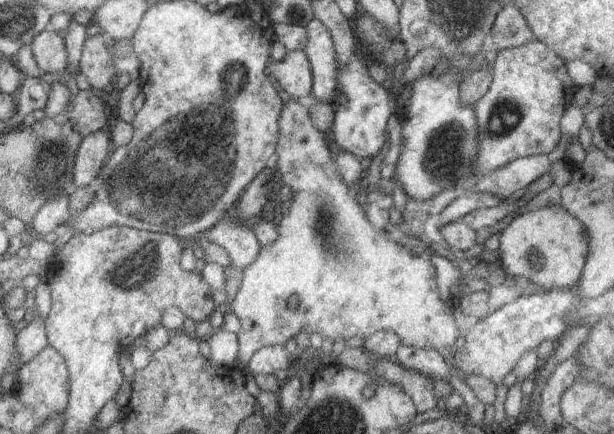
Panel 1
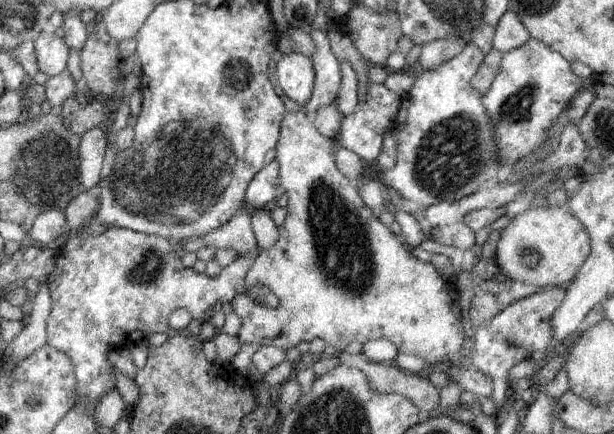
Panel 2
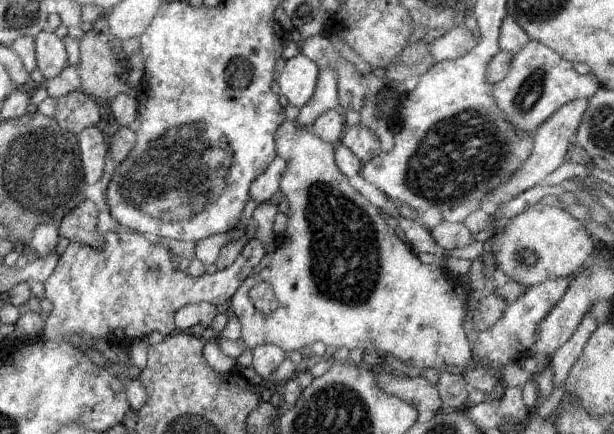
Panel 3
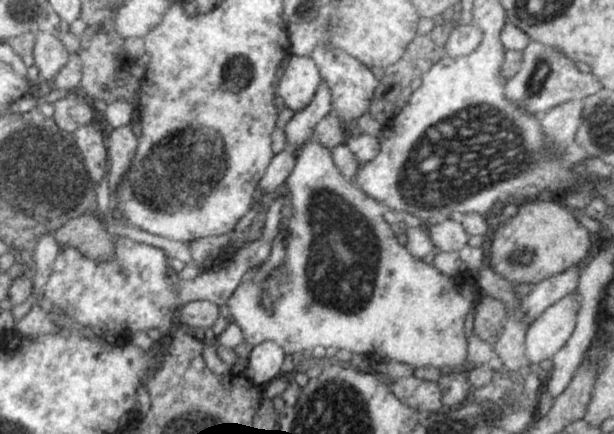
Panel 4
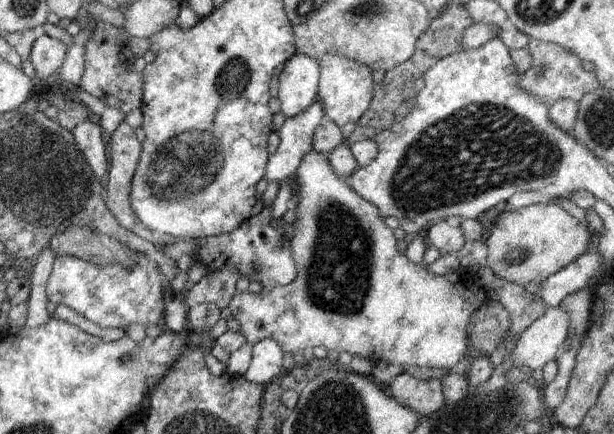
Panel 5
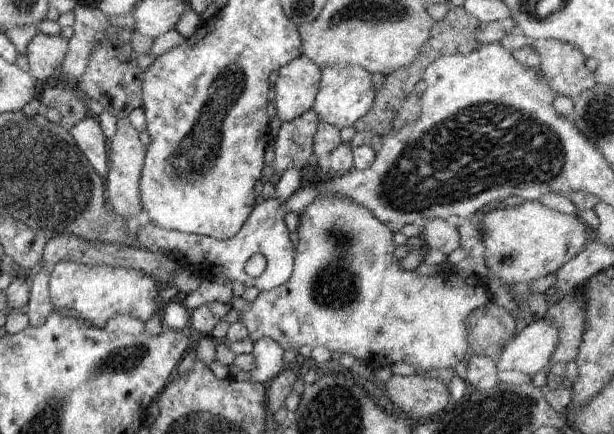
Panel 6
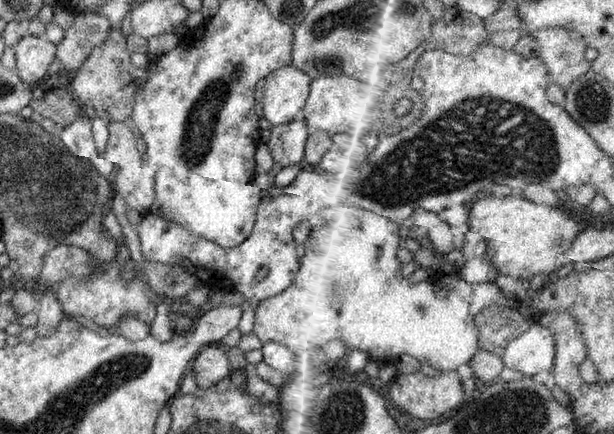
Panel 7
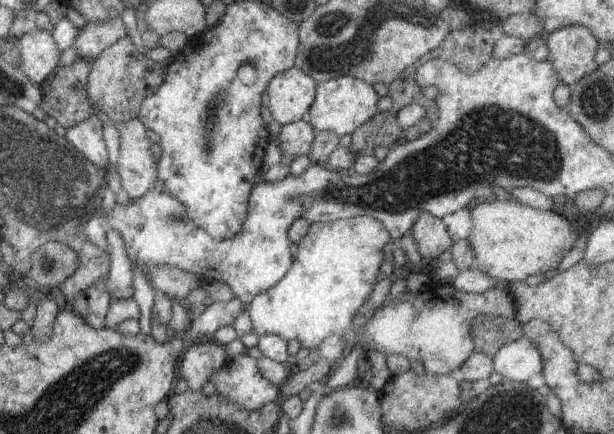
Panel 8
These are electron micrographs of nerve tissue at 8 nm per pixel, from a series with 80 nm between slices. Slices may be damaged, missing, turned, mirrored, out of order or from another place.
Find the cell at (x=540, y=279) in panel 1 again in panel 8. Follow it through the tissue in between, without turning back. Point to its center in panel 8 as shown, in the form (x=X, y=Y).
(x=510, y=241)

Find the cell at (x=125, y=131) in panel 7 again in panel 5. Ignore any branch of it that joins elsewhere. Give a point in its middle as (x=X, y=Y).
(x=126, y=152)

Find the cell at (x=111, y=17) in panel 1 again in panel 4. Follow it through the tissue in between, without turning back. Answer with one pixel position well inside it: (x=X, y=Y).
(x=135, y=19)

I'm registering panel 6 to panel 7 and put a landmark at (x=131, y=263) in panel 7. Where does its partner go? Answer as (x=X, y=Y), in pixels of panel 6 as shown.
(x=125, y=257)

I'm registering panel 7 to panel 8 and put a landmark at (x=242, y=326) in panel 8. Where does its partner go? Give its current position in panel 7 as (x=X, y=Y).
(x=248, y=332)

